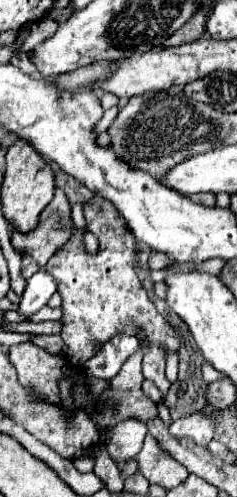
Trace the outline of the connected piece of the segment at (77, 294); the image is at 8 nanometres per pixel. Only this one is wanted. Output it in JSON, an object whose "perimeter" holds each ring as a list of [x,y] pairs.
{"perimeter":[[[94,196],[88,204],[84,204],[86,232],[92,232],[100,246],[96,254],[88,254],[84,250],[84,230],[74,228],[70,240],[54,252],[54,256],[46,264],[46,272],[50,272],[58,282],[58,292],[62,296],[62,340],[68,346],[68,360],[74,366],[82,366],[96,354],[96,346],[108,342],[114,332],[136,334],[136,328],[144,328],[148,336],[148,352],[144,354],[142,368],[144,378],[152,380],[162,394],[168,394],[170,382],[164,376],[166,368],[166,352],[176,352],[180,346],[180,336],[176,330],[156,312],[154,304],[146,296],[136,272],[134,272],[134,256],[136,256],[136,238],[126,228],[124,218],[114,210],[108,200]]]}

